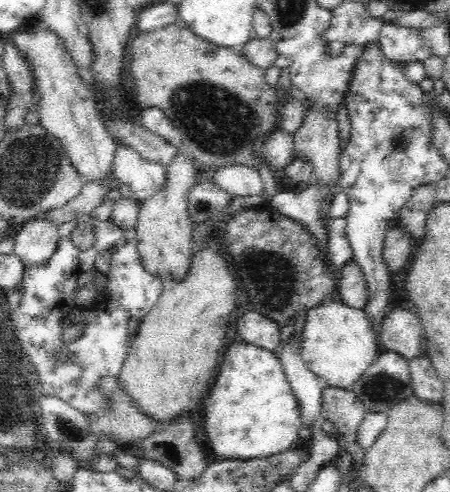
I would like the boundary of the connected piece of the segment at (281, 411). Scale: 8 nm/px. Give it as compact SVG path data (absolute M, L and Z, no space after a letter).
M234 342L226 354L224 364L220 368L220 374L214 378L210 394L202 400L206 406L204 412L204 428L208 442L212 450L226 460L256 460L256 458L268 458L276 456L278 452L296 448L302 440L302 418L300 418L300 400L296 398L288 376L284 372L284 366L280 362L280 356L276 352L258 348L248 342Z

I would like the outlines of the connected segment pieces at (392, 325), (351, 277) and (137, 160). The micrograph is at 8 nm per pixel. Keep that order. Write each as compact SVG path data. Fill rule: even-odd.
M394 308L380 332L380 348L388 352L398 352L406 360L416 360L422 354L426 354L424 334L420 328L420 320L414 316L412 310L406 308Z
M354 260L338 274L338 296L342 304L350 308L362 310L368 304L368 284L360 266Z
M118 146L112 164L112 178L116 184L126 186L138 202L144 202L164 186L166 168L144 160L144 156L132 146Z

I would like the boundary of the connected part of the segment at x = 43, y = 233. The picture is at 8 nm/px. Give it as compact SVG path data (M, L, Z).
M40 218L26 222L26 226L12 236L12 240L14 254L20 256L26 268L38 268L48 264L60 244L58 228L52 222Z

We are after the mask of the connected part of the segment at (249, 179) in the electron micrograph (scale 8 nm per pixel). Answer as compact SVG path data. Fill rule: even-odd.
M224 166L218 170L208 172L216 188L228 194L232 200L246 198L246 196L262 196L264 186L256 166Z

